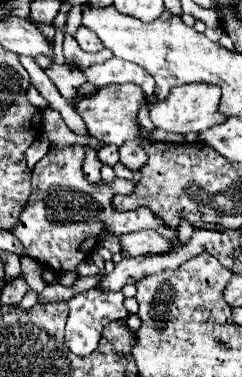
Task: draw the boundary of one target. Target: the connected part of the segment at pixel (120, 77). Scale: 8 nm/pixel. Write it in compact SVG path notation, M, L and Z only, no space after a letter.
M114 56L103 64L83 68L83 72L87 80L95 86L133 83L141 87L147 97L154 93L154 79L150 74L137 64L131 64Z

